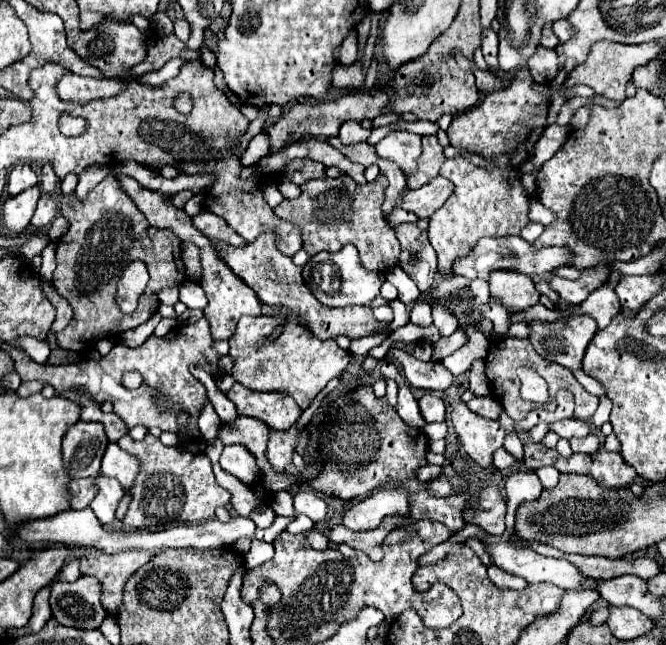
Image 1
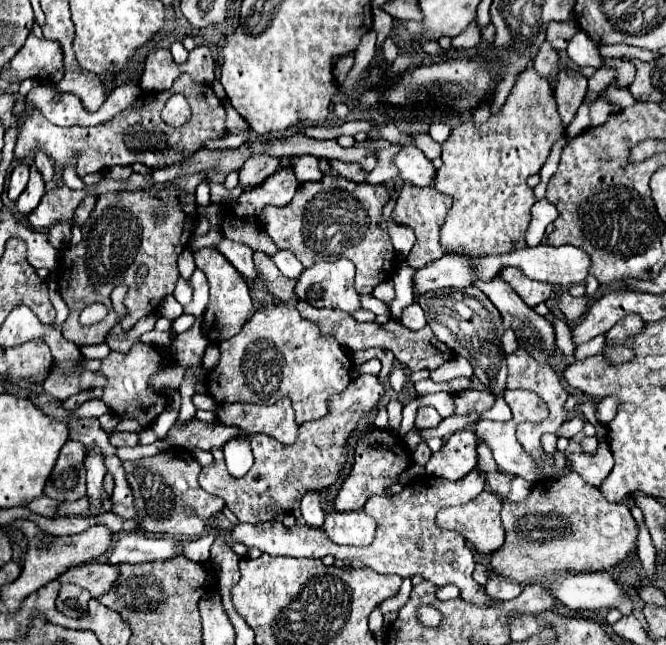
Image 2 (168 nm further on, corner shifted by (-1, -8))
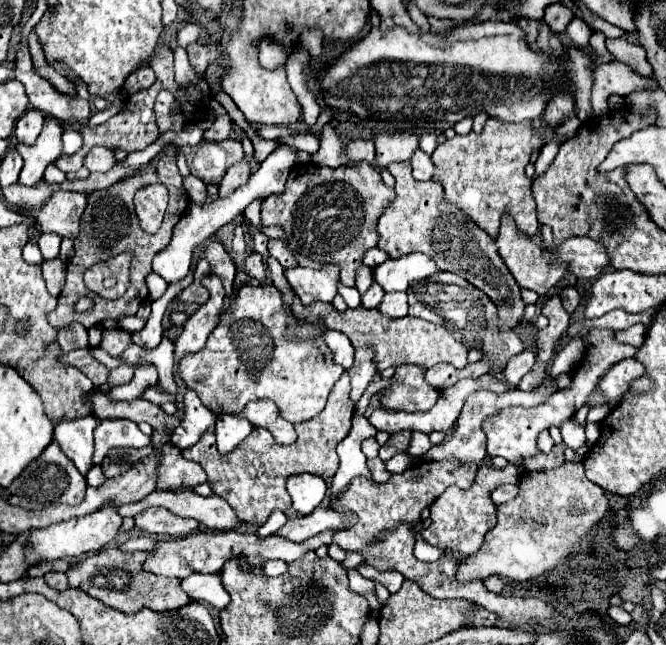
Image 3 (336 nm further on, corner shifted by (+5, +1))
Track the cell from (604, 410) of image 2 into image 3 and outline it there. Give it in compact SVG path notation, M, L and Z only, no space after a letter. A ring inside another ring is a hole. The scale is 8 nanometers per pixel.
M628 358L622 360L620 364L616 364L612 370L608 370L600 382L598 382L598 390L600 394L604 394L608 400L618 400L620 396L624 396L630 388L630 384L634 380L638 380L644 374L644 366L640 366L638 360Z

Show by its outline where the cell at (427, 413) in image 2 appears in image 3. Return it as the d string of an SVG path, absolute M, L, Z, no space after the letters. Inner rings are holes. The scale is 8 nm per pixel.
M400 366L394 374L394 384L386 388L382 406L404 412L430 410L436 404L440 390L424 382L424 372L426 368L420 366Z

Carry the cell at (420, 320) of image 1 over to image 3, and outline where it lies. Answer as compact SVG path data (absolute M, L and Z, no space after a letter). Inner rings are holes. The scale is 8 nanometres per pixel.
M406 292L386 294L382 304L378 306L378 310L388 314L390 318L404 318L404 316L408 316L408 294Z

